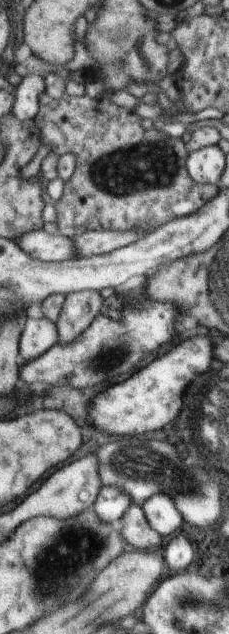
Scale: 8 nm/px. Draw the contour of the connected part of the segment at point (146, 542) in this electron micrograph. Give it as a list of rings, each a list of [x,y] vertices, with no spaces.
[[[131,504],[122,515],[122,520],[120,532],[129,548],[155,550],[155,547],[165,547],[165,537],[151,527],[141,505]]]

